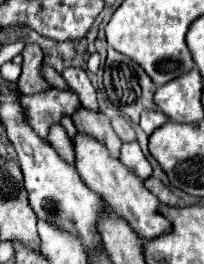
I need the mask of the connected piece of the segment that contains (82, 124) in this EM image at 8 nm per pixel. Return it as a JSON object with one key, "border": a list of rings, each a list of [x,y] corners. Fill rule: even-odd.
{"border":[[[80,106],[76,110],[76,114],[72,116],[78,132],[82,134],[92,134],[96,136],[102,144],[106,144],[106,148],[110,148],[110,154],[114,158],[120,156],[120,138],[116,136],[116,132],[112,130],[112,124],[110,124],[110,118],[102,112],[92,112],[84,106]],[[116,146],[116,148],[114,148]]]}

